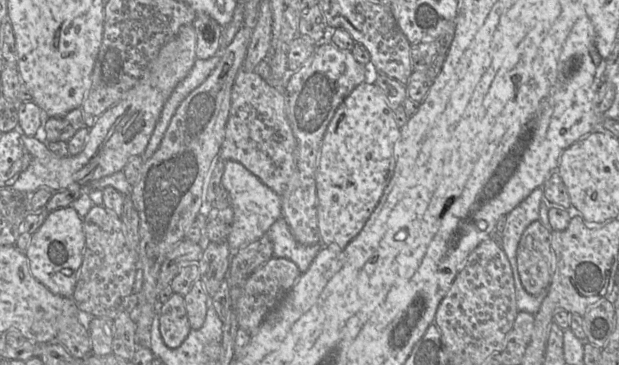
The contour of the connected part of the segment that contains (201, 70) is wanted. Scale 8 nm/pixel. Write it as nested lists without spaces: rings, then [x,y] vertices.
[[[219,56],[206,60],[196,59],[189,74],[175,87],[165,102],[151,138],[142,153],[143,162],[148,160],[158,149],[171,118],[181,102],[212,73],[219,62]]]

